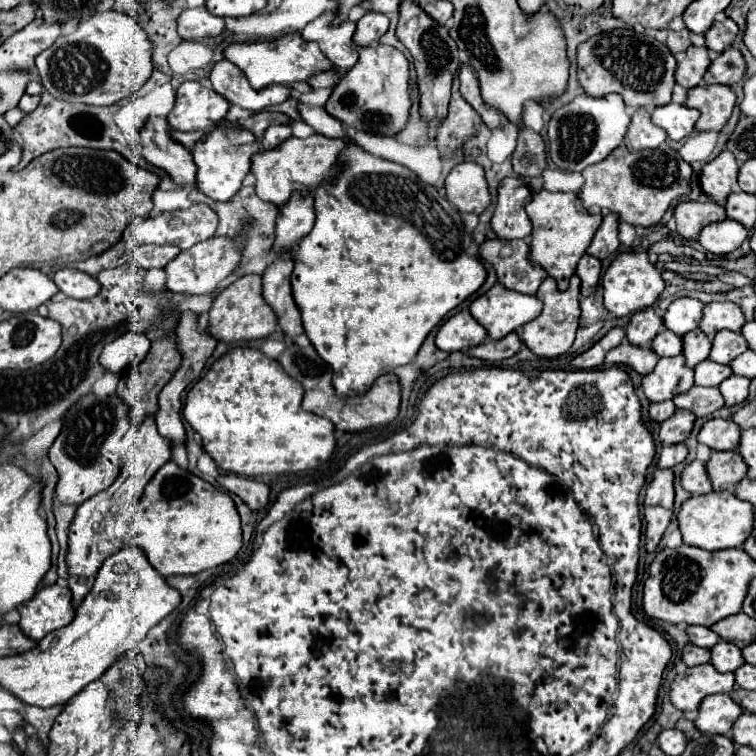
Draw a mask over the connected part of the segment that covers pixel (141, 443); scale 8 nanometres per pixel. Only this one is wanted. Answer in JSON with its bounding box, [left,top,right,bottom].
[67,420,171,606]

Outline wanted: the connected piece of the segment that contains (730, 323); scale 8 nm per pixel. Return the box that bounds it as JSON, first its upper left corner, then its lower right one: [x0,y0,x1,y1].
[699,302,745,338]

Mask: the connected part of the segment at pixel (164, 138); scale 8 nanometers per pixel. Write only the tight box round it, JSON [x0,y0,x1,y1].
[141,120,197,186]

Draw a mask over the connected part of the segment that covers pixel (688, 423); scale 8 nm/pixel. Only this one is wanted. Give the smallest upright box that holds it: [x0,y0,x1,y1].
[659,410,695,444]

